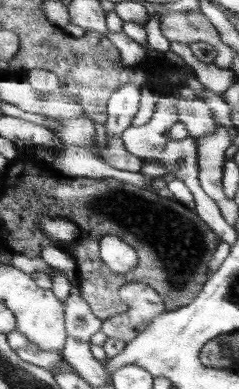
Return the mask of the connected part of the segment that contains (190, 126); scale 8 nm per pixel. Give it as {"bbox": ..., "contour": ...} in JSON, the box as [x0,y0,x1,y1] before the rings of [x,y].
{"bbox":[175,95,218,138],"contour":[[[176,95],[175,108],[179,121],[186,124],[189,136],[191,138],[204,137],[204,135],[212,135],[218,127],[218,123],[214,120],[212,111],[204,100],[196,98],[188,101]]]}

